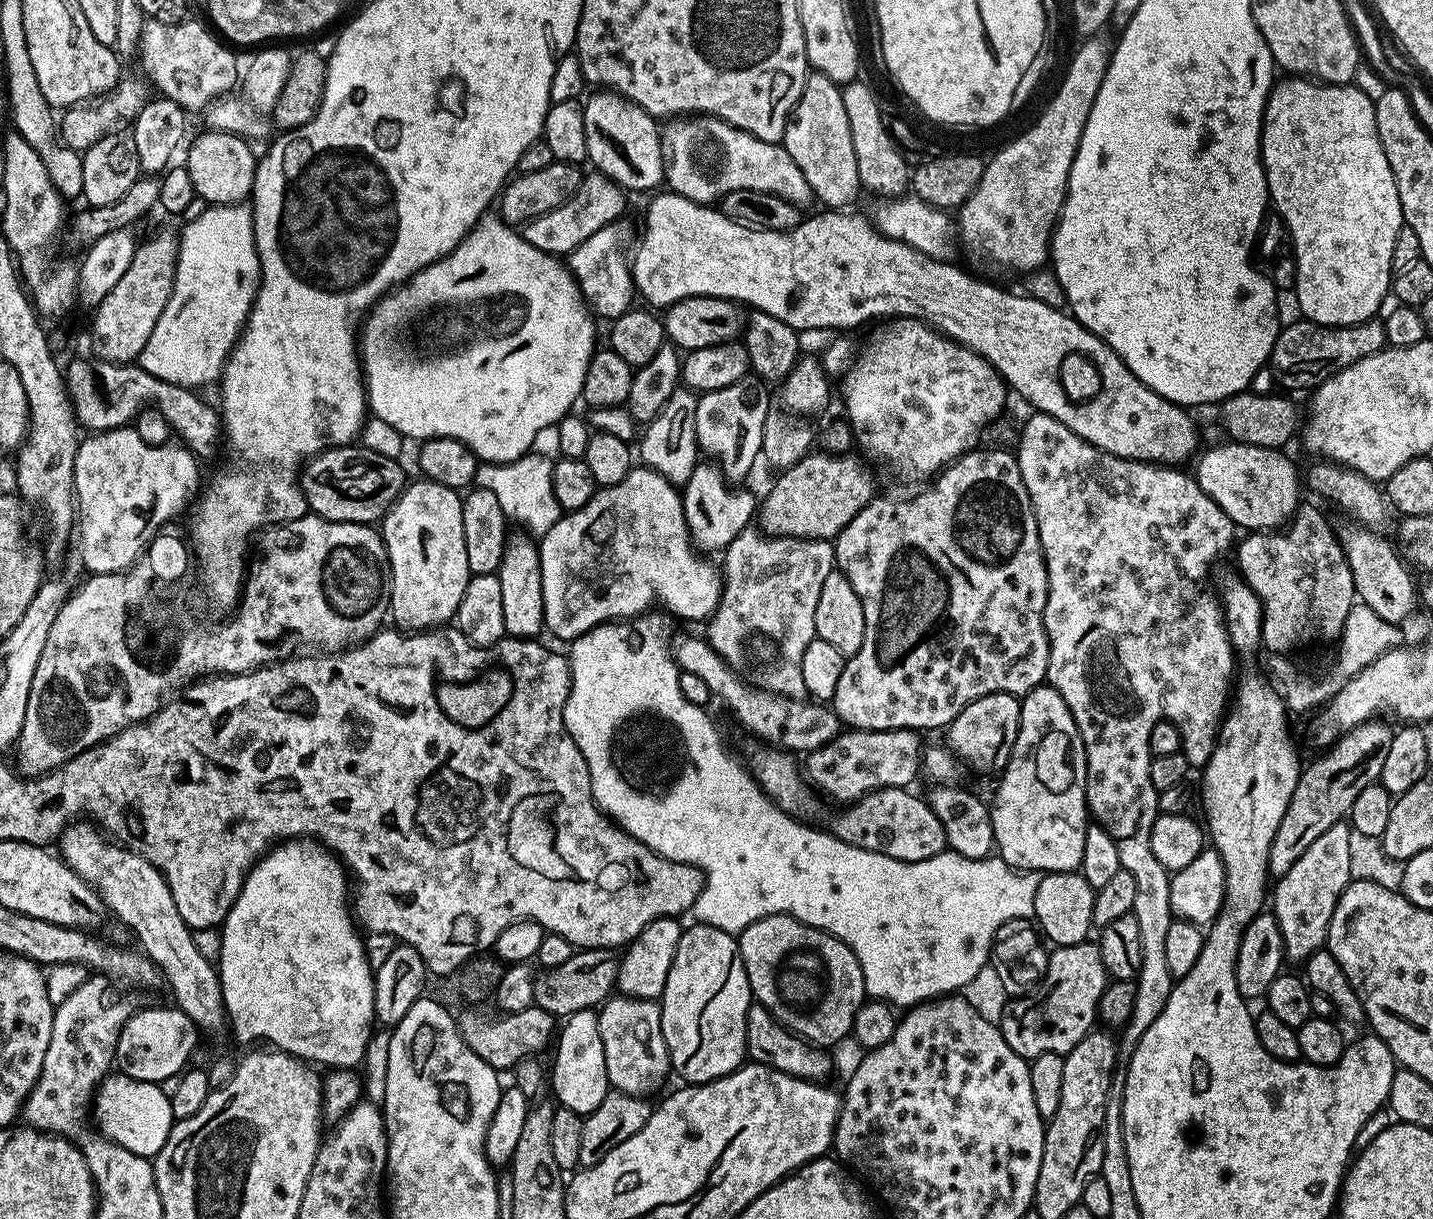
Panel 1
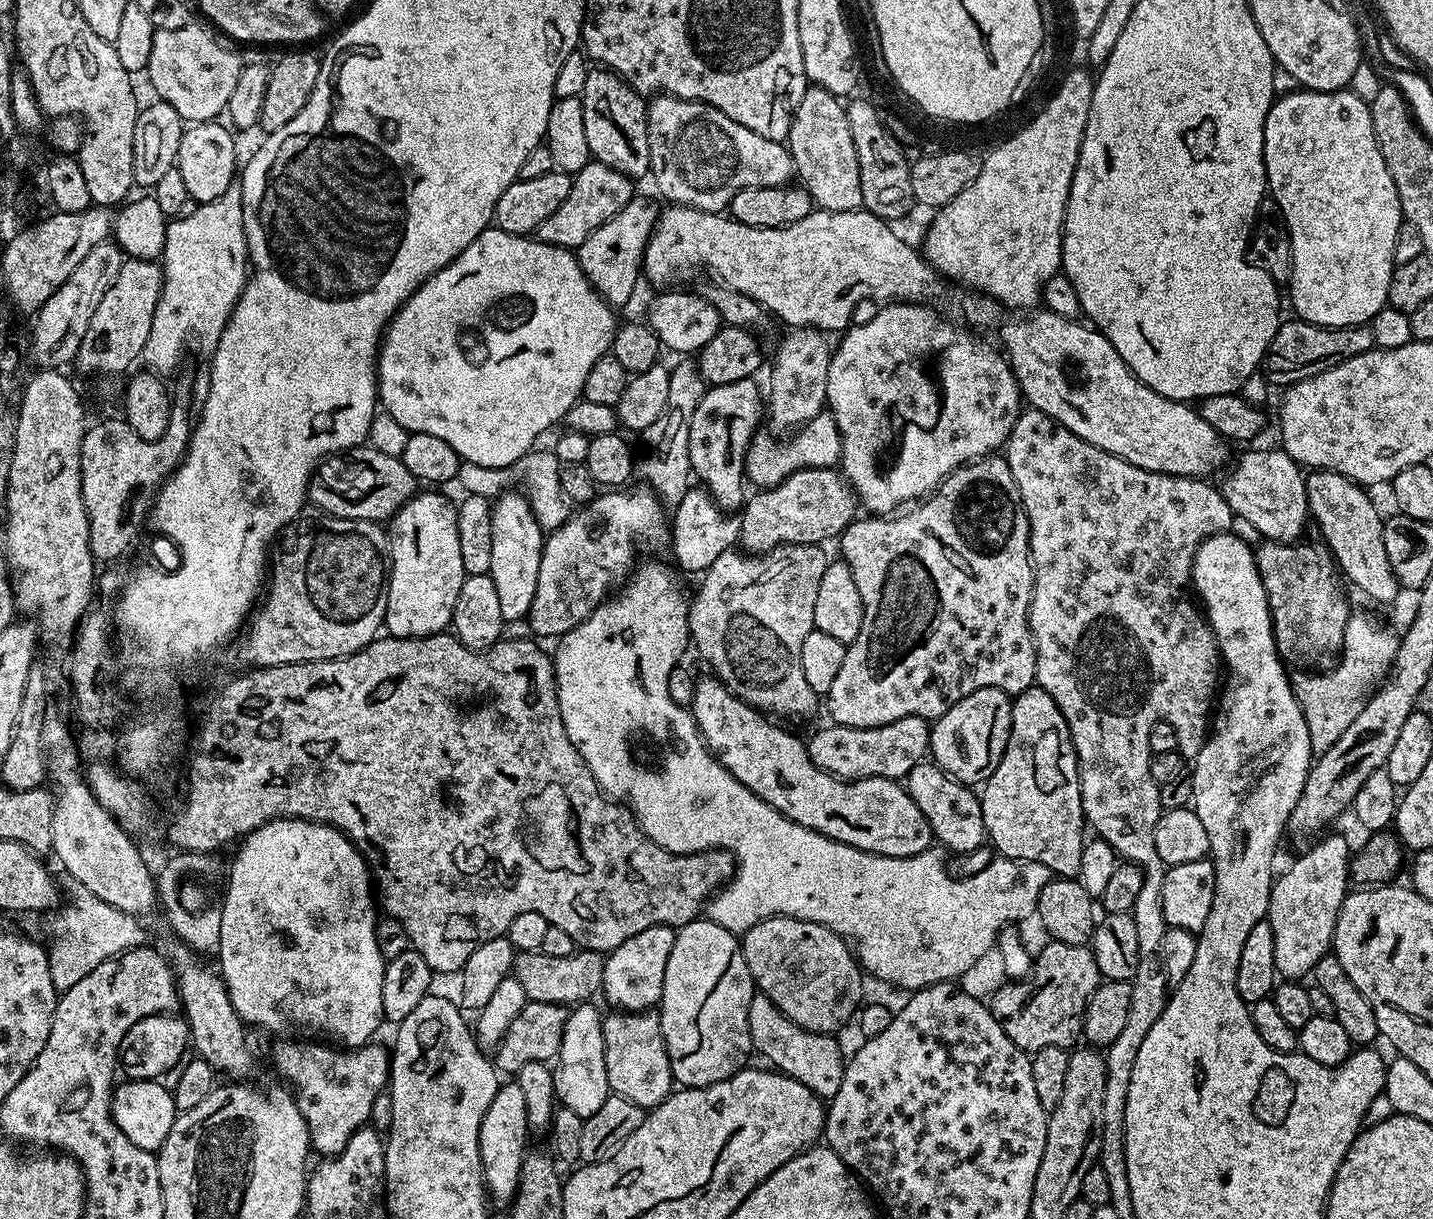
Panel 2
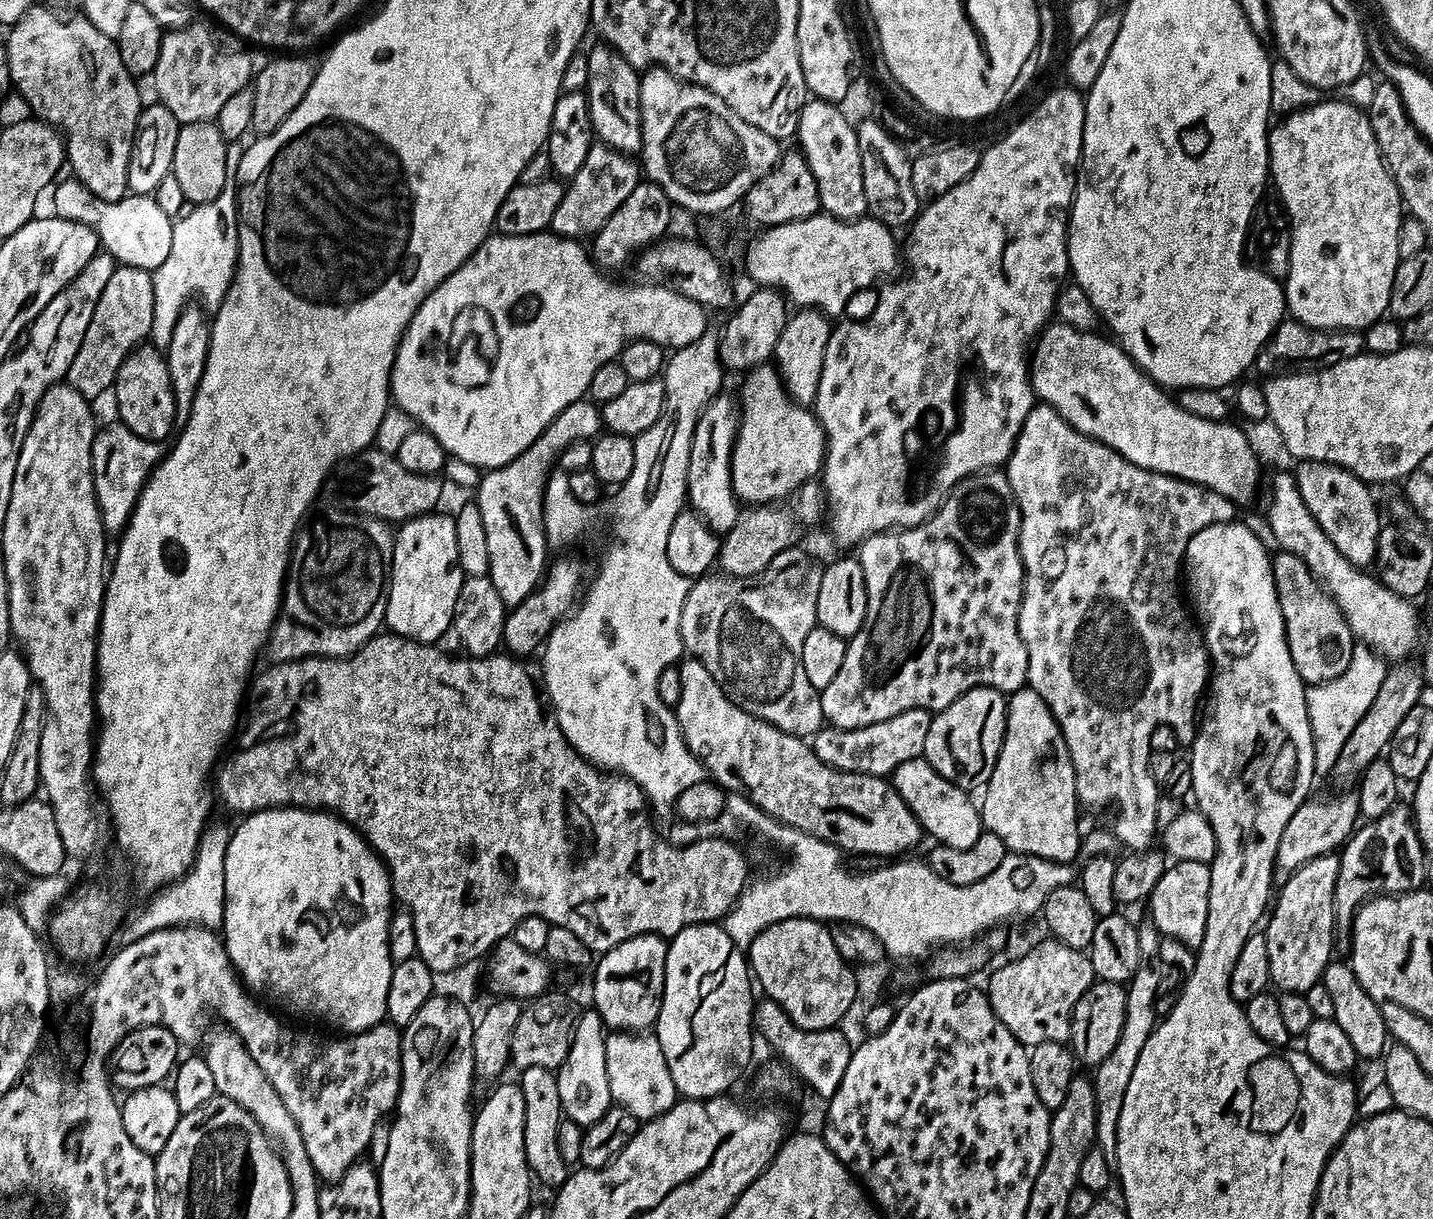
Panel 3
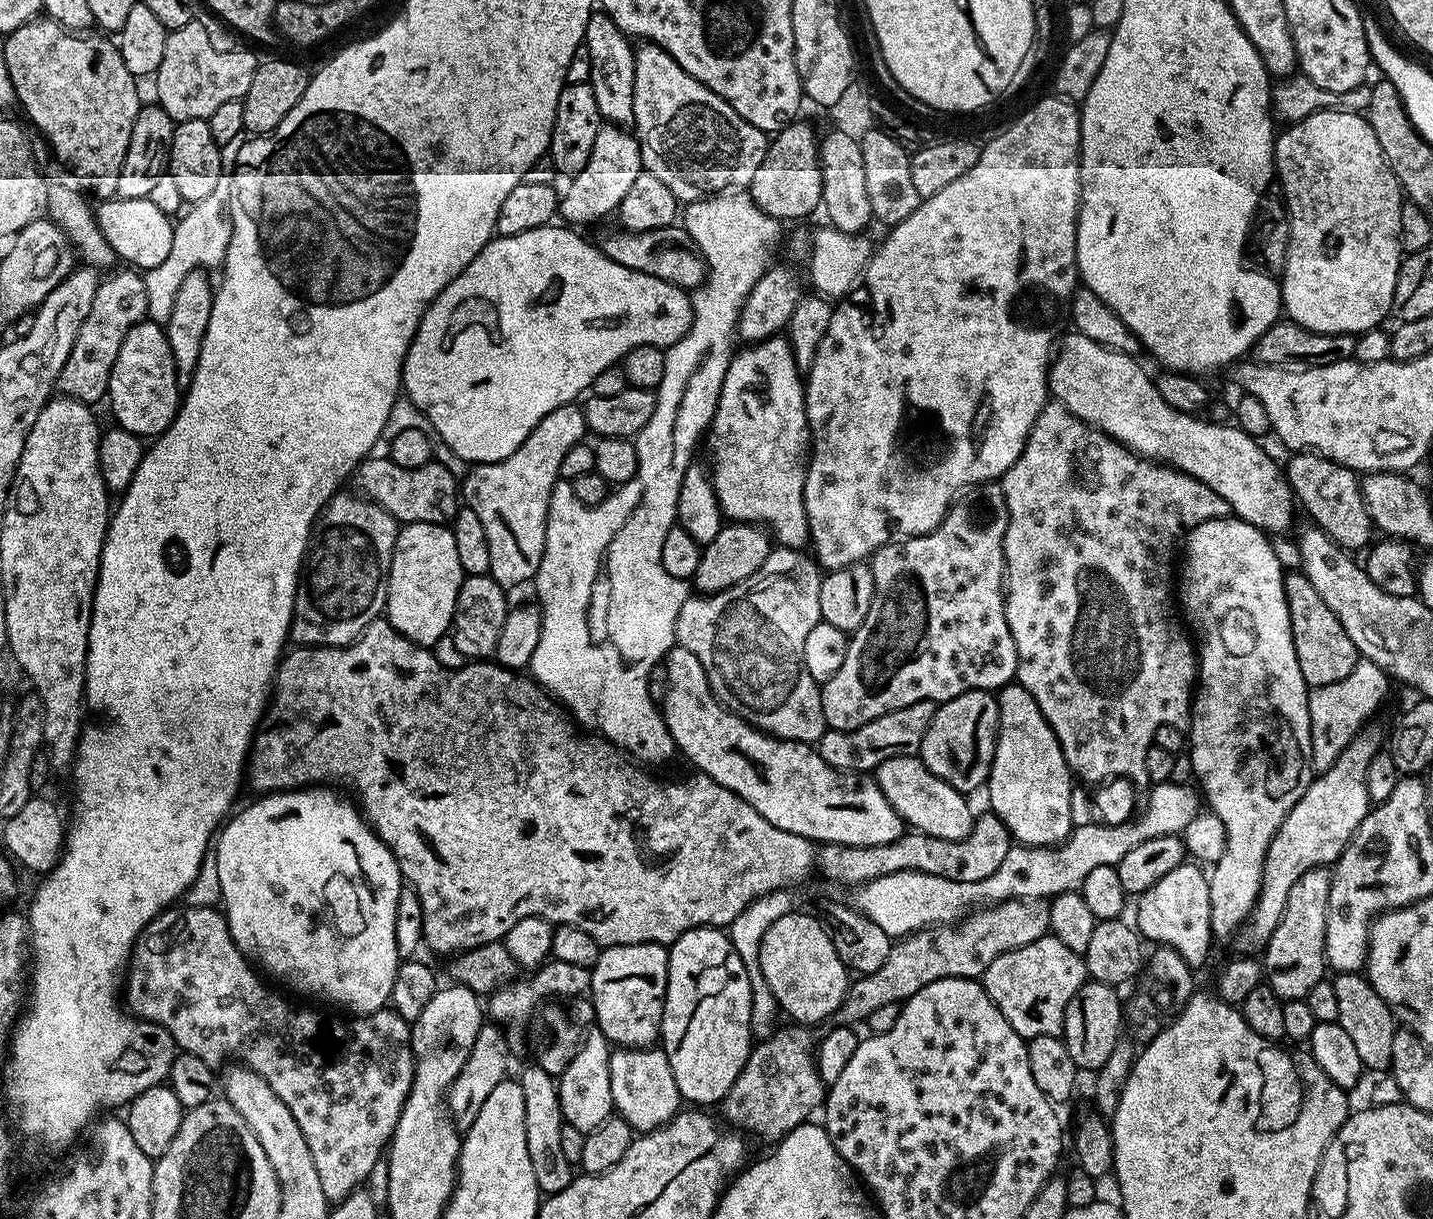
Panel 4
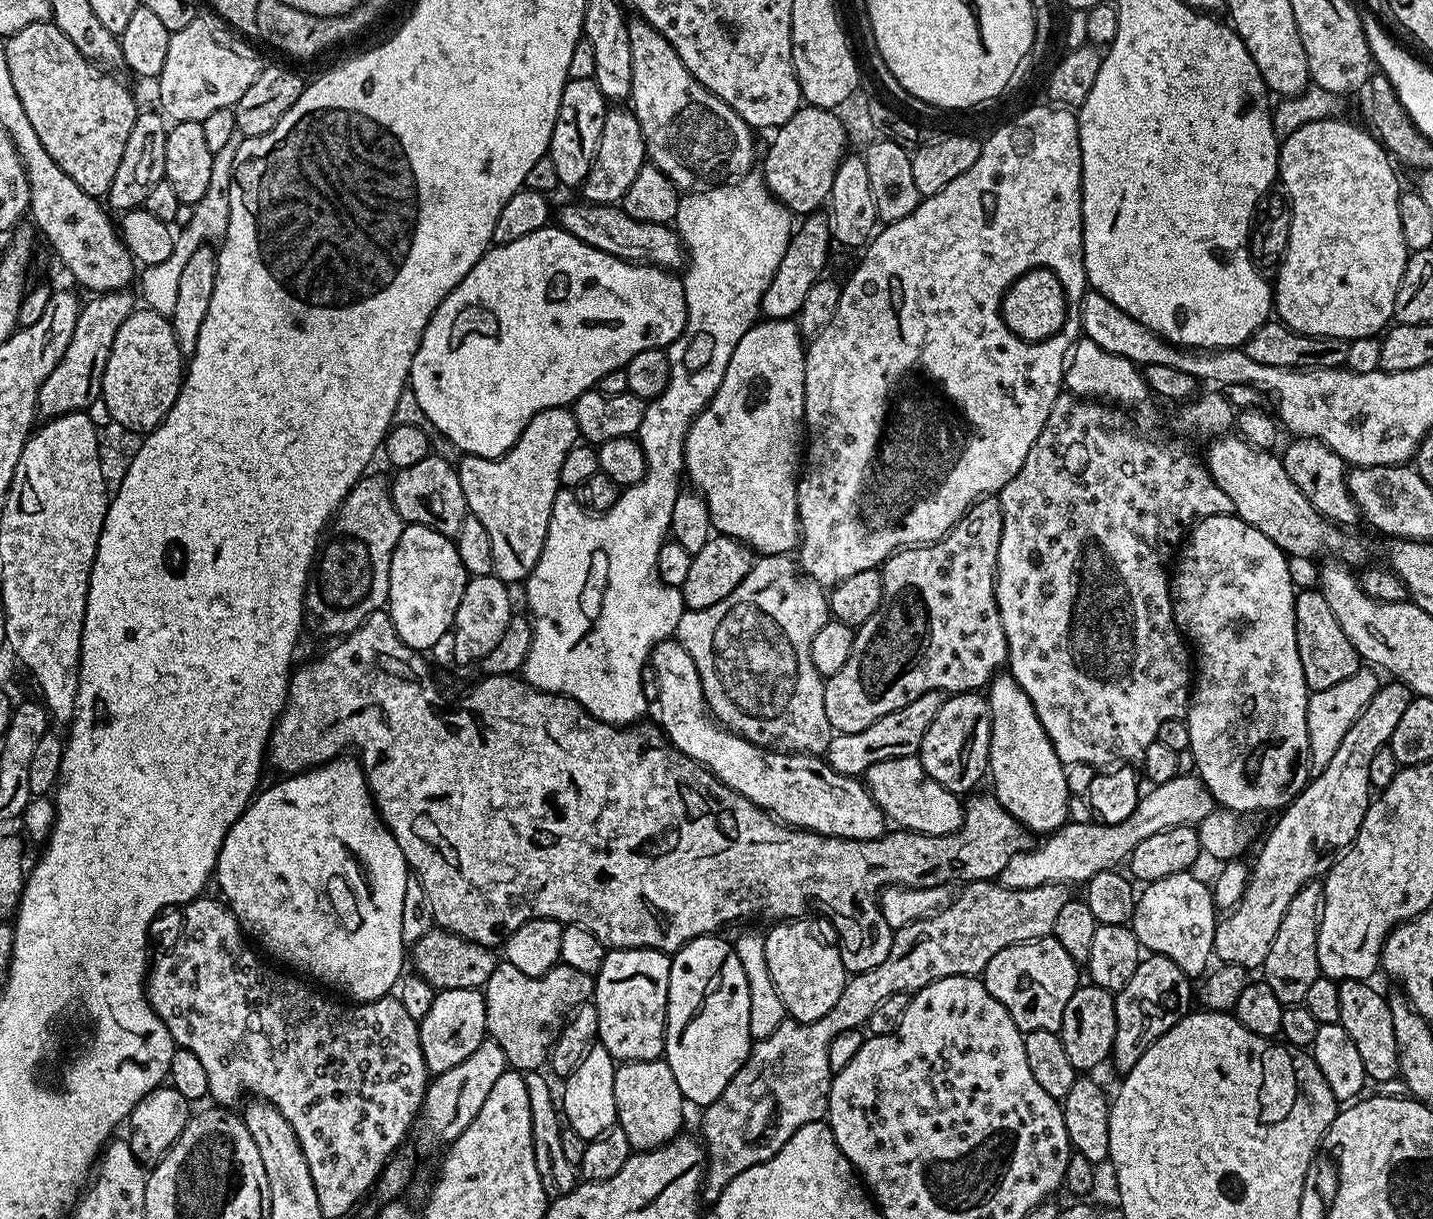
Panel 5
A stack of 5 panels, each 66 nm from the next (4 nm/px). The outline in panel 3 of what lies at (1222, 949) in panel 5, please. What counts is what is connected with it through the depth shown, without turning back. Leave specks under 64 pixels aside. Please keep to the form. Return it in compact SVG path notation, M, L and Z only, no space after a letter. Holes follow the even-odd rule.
M1354 792L1328 800L1306 800L1294 812L1294 817L1287 822L1286 829L1279 838L1276 868L1284 871L1284 874L1291 874L1310 858L1331 855L1347 843L1347 839L1355 831L1359 816L1357 796Z

